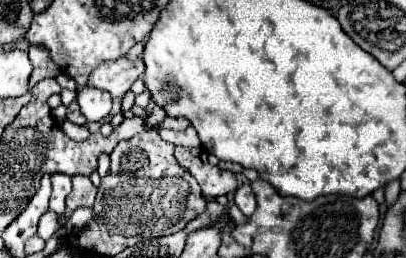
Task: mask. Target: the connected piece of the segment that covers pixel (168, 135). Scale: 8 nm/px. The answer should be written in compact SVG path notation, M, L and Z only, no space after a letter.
M187 128L183 132L173 132L173 130L159 130L161 138L171 142L171 144L177 144L177 146L185 146L185 148L201 148L201 142L199 142L199 136L195 132L195 128Z

